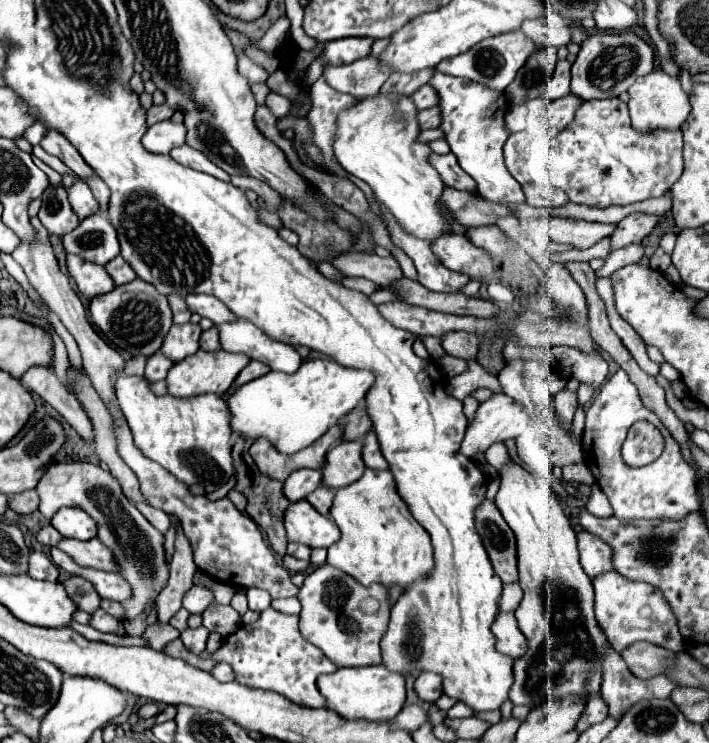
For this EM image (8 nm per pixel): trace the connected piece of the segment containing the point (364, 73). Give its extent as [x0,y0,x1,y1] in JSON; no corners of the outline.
[324,56,388,100]

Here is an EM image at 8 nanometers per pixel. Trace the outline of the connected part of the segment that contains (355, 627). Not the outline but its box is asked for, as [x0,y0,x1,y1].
[298,564,390,666]

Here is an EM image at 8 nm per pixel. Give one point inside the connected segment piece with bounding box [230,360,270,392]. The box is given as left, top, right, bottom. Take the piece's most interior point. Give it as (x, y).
(255, 369)

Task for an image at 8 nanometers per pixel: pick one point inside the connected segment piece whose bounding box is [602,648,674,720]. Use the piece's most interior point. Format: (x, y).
(621, 689)

